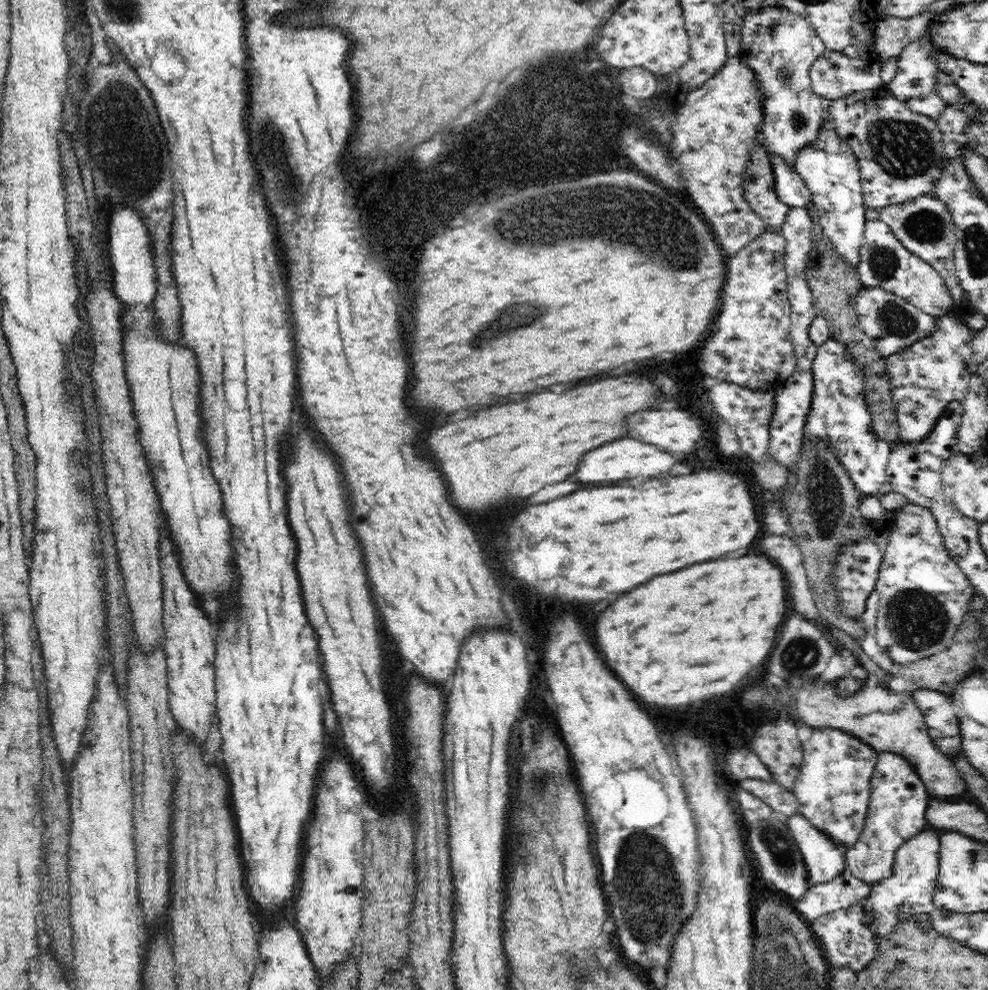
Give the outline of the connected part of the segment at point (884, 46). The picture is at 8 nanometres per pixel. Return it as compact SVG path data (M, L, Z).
M929 10L910 18L886 15L876 22L875 59L883 64L890 57L898 57L905 46L926 35L936 14Z

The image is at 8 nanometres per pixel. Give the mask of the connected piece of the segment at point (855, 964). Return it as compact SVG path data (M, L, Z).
M856 903L850 908L819 916L811 923L810 929L814 930L814 934L817 935L830 968L848 967L858 973L878 956L878 933L868 925L870 920L872 920L872 915L866 913L864 905Z

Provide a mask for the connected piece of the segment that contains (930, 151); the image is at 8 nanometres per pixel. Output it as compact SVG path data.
M882 86L872 90L861 90L845 97L834 99L826 104L826 123L850 148L861 169L862 190L865 206L880 211L891 204L902 204L913 198L931 195L934 183L942 174L945 156L945 142L936 120L910 110L905 102L888 93Z

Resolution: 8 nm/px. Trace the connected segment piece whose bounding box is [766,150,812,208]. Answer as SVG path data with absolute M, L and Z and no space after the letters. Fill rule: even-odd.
M766 150L766 153L769 154L770 162L773 163L773 170L776 171L776 189L781 201L789 204L792 208L804 208L806 204L811 204L812 191L806 187L804 179L786 161L780 160L769 150Z

